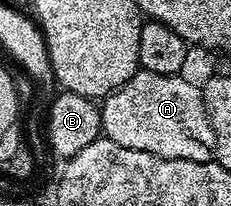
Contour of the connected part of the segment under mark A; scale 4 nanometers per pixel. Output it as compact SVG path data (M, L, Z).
M137 69L134 77L103 100L100 125L103 134L126 149L138 149L167 159L213 162L214 129L206 113L204 92L183 74L163 75Z

